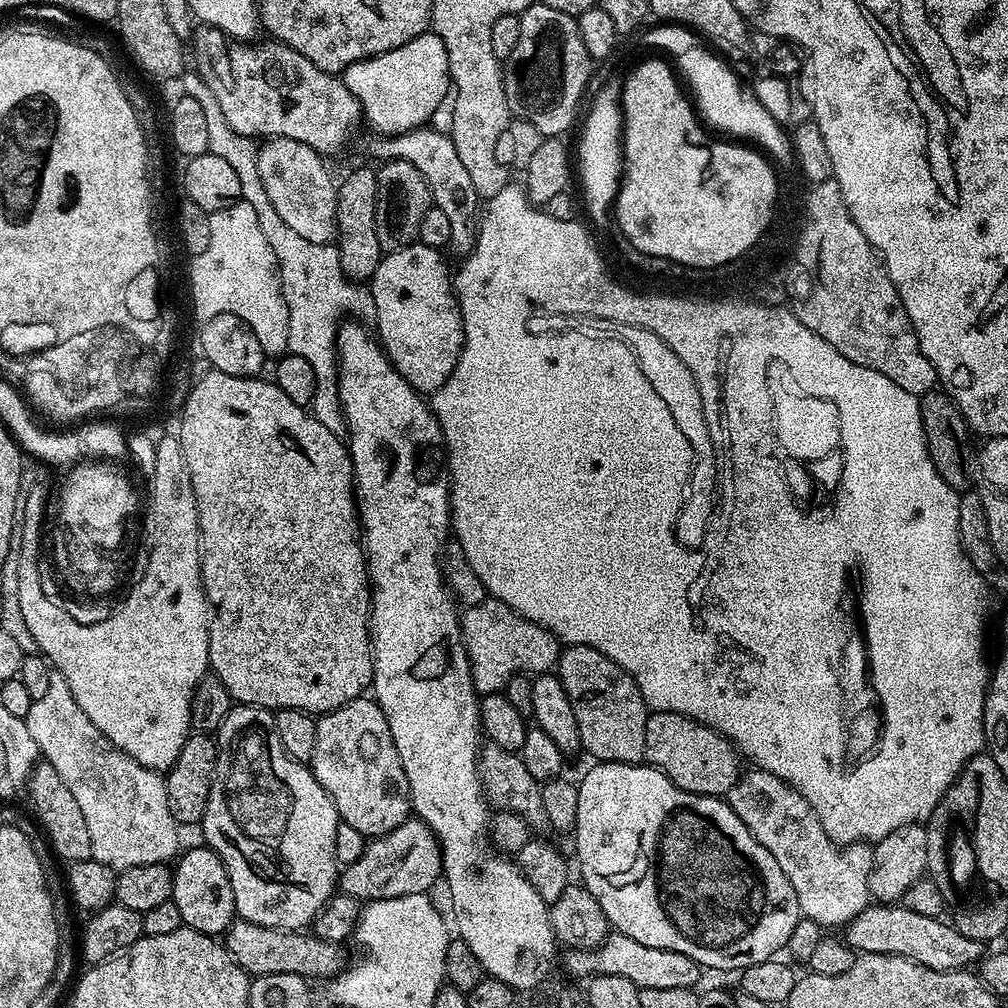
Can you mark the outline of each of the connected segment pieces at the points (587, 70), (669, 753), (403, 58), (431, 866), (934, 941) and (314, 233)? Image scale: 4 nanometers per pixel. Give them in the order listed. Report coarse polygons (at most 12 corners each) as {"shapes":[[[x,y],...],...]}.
{"shapes":[[[532,2],[502,64],[541,137],[576,120],[594,61],[577,17]],[[652,712],[644,760],[674,786],[727,797],[742,757],[722,733]],[[431,30],[342,73],[381,136],[425,127],[452,84]],[[421,820],[377,836],[338,888],[361,902],[431,893],[444,863]],[[873,903],[846,925],[857,954],[935,972],[973,967],[985,945],[955,923]],[[274,136],[258,174],[278,218],[330,244],[336,189],[325,157]]]}

